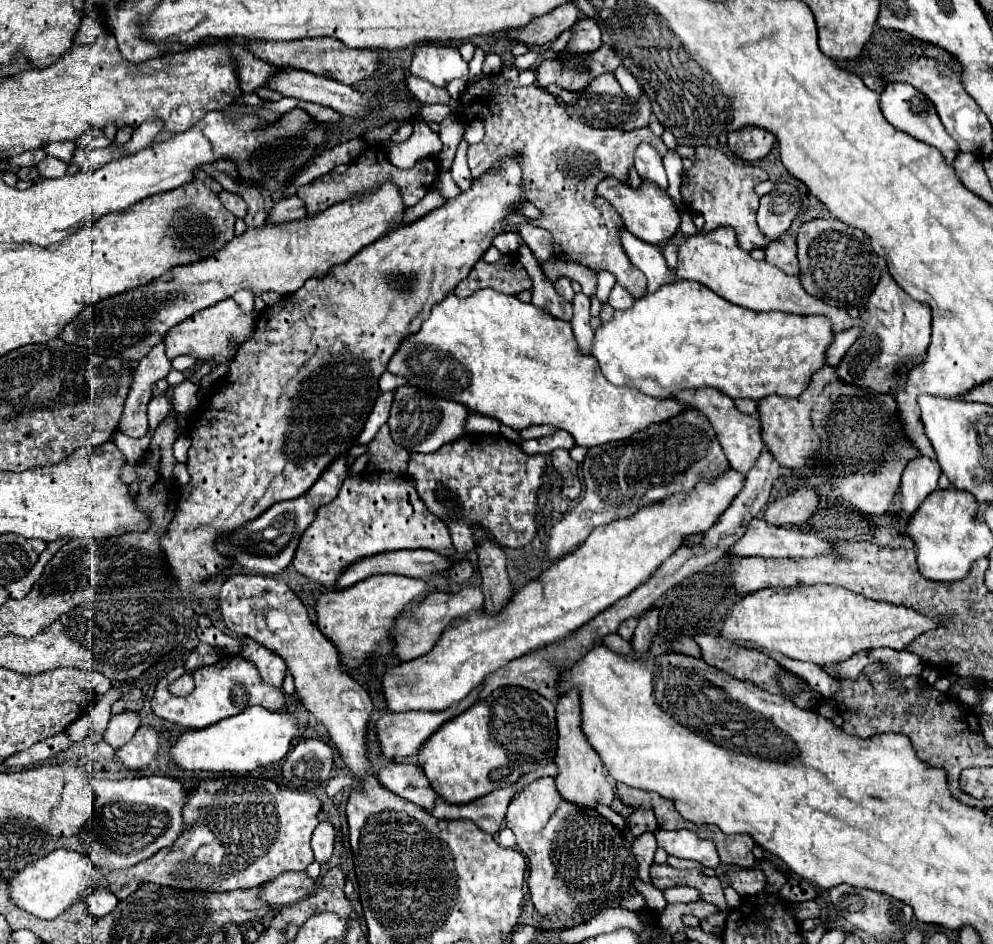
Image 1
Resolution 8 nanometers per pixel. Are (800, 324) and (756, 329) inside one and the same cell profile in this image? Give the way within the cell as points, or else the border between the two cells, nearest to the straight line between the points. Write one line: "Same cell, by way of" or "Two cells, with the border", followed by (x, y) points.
Same cell, by way of (758, 331)

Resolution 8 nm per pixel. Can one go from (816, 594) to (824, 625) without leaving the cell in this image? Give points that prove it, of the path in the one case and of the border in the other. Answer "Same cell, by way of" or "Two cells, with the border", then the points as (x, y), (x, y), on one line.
Same cell, by way of (817, 610)

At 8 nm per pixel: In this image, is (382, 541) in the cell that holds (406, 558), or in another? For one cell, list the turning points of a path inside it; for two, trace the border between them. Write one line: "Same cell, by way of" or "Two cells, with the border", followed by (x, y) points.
Two cells, with the border (335, 587), (337, 579), (341, 571), (345, 570), (345, 567), (359, 559), (377, 555), (377, 553), (401, 549), (426, 549), (448, 558)

